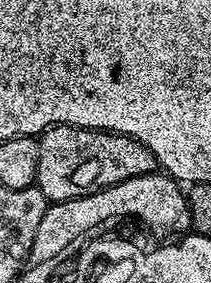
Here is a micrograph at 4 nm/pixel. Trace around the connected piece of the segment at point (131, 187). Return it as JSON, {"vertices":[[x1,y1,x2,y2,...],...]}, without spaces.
{"vertices":[[155,171,148,175,140,175,136,179,124,179,124,183,104,187,83,197,53,202,47,208,44,219,40,219,40,227,36,227,36,239,32,239,29,260,31,262,60,260,74,244,77,246,83,238,93,234,95,232,93,229,97,225,102,225,113,217,135,217,136,220,143,221,148,228,166,233,184,221,187,213,187,194,183,186,173,177]]}

